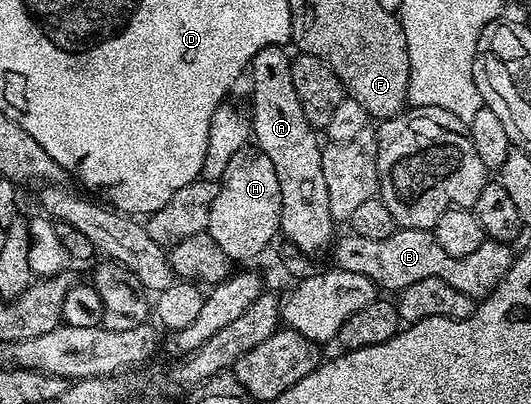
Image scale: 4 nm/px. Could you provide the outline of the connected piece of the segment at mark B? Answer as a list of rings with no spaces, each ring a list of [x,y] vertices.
[[[404,227],[396,229],[392,237],[384,237],[384,241],[371,241],[369,237],[360,237],[353,233],[335,238],[332,244],[334,251],[333,266],[339,271],[348,273],[364,273],[383,292],[397,293],[408,289],[408,285],[416,285],[416,281],[424,281],[424,277],[436,277],[440,281],[448,281],[452,289],[460,289],[460,293],[468,293],[476,301],[481,301],[492,294],[496,285],[508,273],[514,264],[515,256],[510,255],[511,248],[504,243],[487,241],[476,249],[476,253],[468,253],[468,257],[448,257],[444,249],[436,241],[433,230],[421,231]]]

